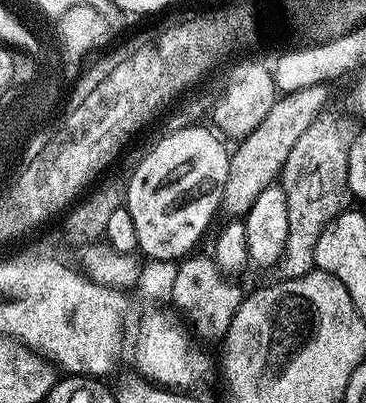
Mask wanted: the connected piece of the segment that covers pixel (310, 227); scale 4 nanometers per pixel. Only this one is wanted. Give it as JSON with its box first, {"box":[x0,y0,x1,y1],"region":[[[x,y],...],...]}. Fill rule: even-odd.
{"box":[278,118,349,280],"region":[[[318,118],[310,126],[310,130],[306,130],[306,134],[298,138],[294,150],[290,150],[290,158],[286,158],[284,163],[282,183],[290,218],[286,250],[278,265],[278,271],[284,280],[293,280],[313,271],[316,247],[318,238],[322,238],[322,230],[326,230],[326,226],[349,207],[348,150],[343,143],[332,144],[336,136],[332,133],[331,122],[324,119]]]}

